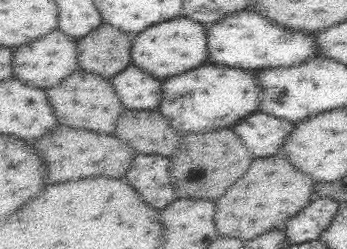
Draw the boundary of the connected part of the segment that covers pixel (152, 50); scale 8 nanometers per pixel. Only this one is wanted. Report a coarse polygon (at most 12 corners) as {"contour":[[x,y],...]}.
{"contour":[[156,23],[132,39],[134,67],[154,77],[206,63],[206,29]]}

